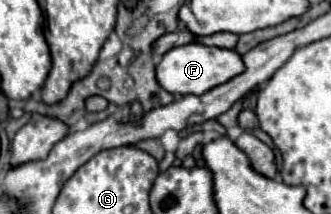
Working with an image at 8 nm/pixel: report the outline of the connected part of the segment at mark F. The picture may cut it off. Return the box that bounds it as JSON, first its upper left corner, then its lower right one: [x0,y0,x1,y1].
[156,43,244,95]

